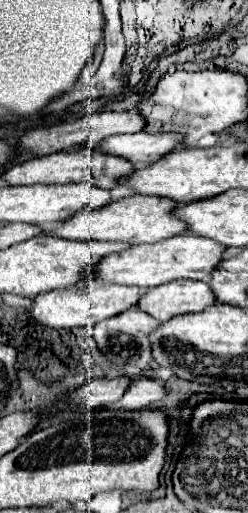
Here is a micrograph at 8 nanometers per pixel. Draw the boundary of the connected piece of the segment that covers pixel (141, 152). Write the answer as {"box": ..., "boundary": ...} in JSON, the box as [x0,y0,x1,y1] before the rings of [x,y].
{"box":[98,132,184,168],"boundary":[[[136,132],[136,134],[122,134],[122,136],[110,136],[110,140],[104,140],[98,150],[114,156],[124,156],[134,162],[136,168],[144,168],[162,156],[170,154],[178,146],[184,144],[182,134],[164,132],[164,134],[148,134],[148,132]]]}

